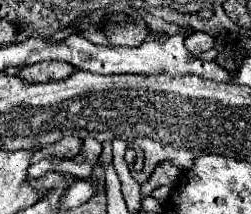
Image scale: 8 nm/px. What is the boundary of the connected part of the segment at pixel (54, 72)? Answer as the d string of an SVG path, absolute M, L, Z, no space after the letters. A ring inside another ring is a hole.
M43 60L39 64L27 66L19 72L19 78L27 80L27 82L55 82L55 80L65 80L67 76L71 76L75 72L75 68L71 68L71 64L63 64L59 60Z

